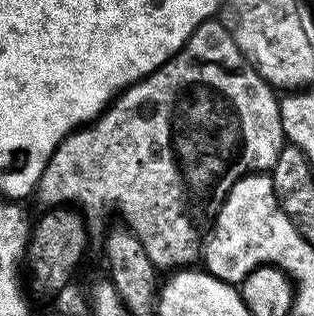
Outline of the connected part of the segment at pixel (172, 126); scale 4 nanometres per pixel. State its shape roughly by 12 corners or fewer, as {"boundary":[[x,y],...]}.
{"boundary":[[219,20],[60,142],[45,208],[192,267],[286,145]]}

